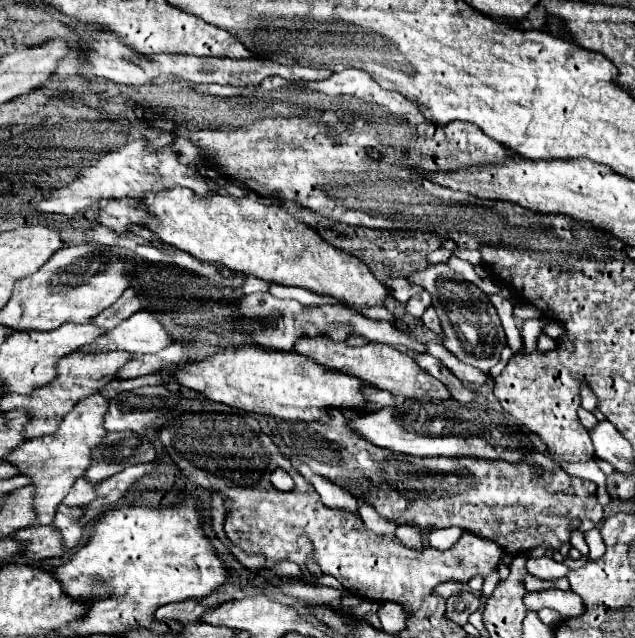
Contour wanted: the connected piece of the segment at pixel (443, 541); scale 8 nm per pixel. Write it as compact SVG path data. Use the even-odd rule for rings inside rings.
M456 527L440 529L440 531L436 531L436 533L432 535L432 545L434 545L436 549L448 549L448 547L452 547L452 545L460 539L462 531L464 531L464 529L456 529Z

